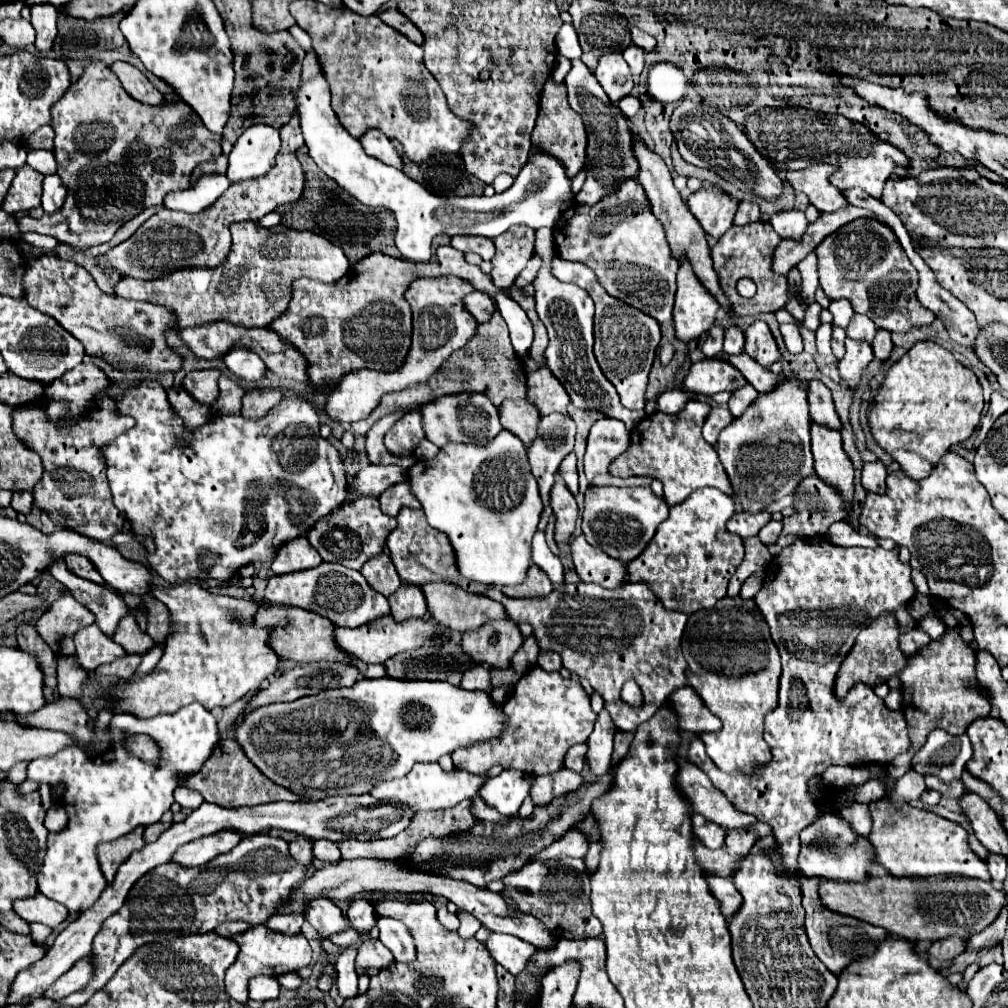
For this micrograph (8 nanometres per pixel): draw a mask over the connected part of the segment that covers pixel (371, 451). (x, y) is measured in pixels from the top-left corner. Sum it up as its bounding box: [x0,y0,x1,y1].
[366,408,416,470]

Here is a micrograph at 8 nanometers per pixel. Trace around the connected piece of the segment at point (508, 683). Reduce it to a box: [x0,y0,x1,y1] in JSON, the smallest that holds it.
[490,668,520,688]

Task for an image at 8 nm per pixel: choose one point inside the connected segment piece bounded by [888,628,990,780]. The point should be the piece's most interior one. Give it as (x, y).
(933, 696)

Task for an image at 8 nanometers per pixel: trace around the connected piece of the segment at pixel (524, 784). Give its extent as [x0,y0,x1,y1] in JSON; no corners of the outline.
[480,770,530,816]

